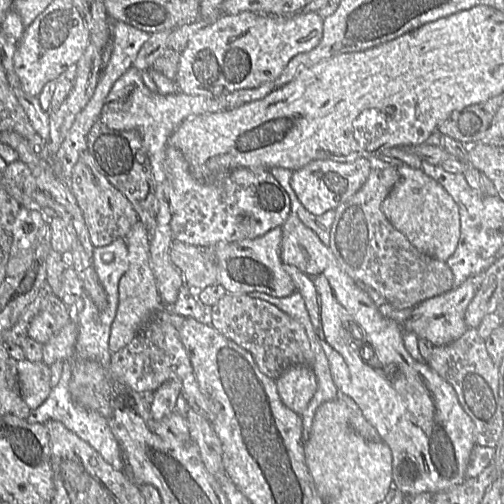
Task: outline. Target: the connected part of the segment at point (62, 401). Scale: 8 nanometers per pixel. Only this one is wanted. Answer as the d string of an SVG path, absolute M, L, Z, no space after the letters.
M74 360L63 362L63 370L58 384L52 388L47 399L26 418L31 423L46 424L50 420L61 422L67 429L75 433L82 440L89 443L102 457L116 469L125 470L123 451L112 434L108 419L92 410L76 405L70 394L70 383L73 376Z

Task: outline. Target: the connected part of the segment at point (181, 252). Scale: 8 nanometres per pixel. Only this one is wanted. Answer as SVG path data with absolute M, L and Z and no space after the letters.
M174 241L170 260L181 273L185 286L195 292L219 284L218 268L205 258L197 246Z

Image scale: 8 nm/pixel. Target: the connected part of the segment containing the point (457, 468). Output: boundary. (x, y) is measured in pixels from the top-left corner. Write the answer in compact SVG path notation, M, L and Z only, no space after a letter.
M290 215L281 228L281 260L283 268L292 279L296 291L302 295L305 301L318 345L330 363L332 376L335 385L339 390L339 394L345 394L351 397L358 404L364 417L376 428L382 441L391 449L393 488L397 489L405 496L412 496L424 492L439 492L462 483L466 479L466 469L470 461L471 452L475 446L475 425L461 406L452 385L434 371L428 362L419 362L411 357L404 345L404 331L402 325L381 313L379 307L373 301L369 293L339 267L328 246L318 238L313 230L306 227L296 215Z

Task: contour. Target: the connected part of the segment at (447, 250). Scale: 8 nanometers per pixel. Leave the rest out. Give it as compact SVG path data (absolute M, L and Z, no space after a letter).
M408 165L396 167L399 178L381 205L392 224L421 253L446 263L454 253L460 237L459 208L451 195L421 169Z

